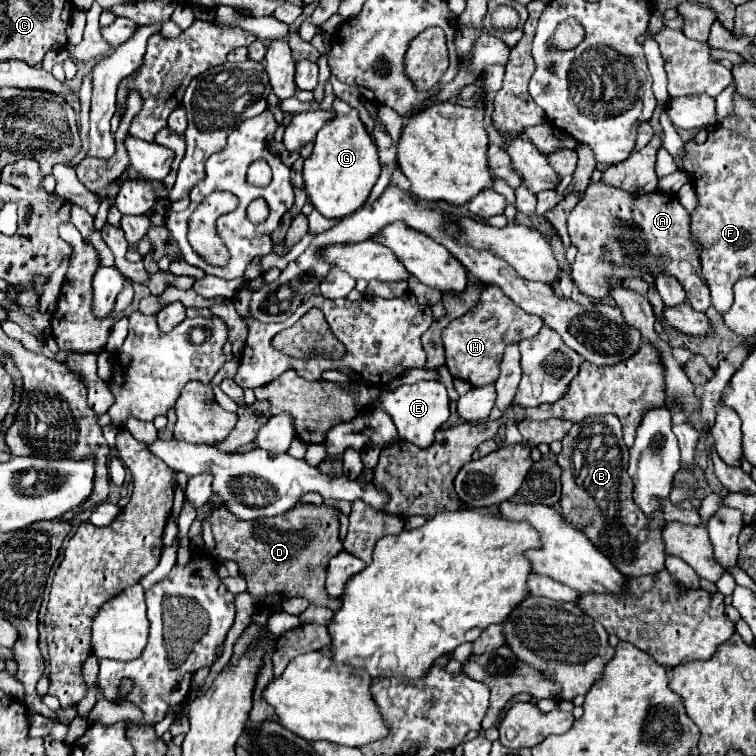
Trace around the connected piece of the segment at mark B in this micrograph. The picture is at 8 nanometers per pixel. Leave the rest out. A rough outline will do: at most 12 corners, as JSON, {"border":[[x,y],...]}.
{"border":[[619,418],[573,424],[559,508],[621,574],[665,566]]}

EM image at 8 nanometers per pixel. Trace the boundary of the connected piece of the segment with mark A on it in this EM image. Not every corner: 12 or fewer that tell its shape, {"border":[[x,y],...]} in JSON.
{"border":[[589,184],[567,220],[575,288],[671,274],[711,306],[691,216],[663,190]]}

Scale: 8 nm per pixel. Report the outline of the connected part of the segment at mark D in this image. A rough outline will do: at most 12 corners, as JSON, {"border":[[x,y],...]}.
{"border":[[297,504],[279,518],[209,516],[213,554],[239,564],[255,598],[325,596],[343,548],[339,510]]}

